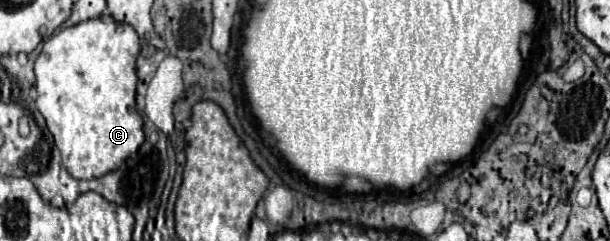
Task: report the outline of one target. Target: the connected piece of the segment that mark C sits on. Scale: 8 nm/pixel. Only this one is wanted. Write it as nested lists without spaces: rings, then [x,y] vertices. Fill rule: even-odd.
[[[100,16],[100,18],[92,18],[92,20],[86,20],[86,22],[80,22],[76,26],[70,26],[70,28],[62,28],[58,34],[54,34],[52,38],[46,40],[46,44],[42,46],[42,52],[34,64],[34,72],[36,72],[36,90],[38,90],[38,98],[36,98],[36,108],[40,110],[40,114],[46,118],[46,126],[50,130],[50,134],[54,136],[54,142],[56,142],[56,148],[60,150],[62,154],[62,166],[68,170],[70,176],[74,178],[84,178],[84,180],[92,180],[92,178],[100,178],[108,172],[114,172],[120,168],[120,164],[140,148],[140,144],[144,142],[144,130],[142,130],[142,118],[136,110],[136,82],[138,82],[138,76],[136,76],[136,56],[140,52],[140,40],[138,40],[138,34],[136,30],[130,26],[130,24],[124,24],[124,22],[116,22],[112,16]]]

